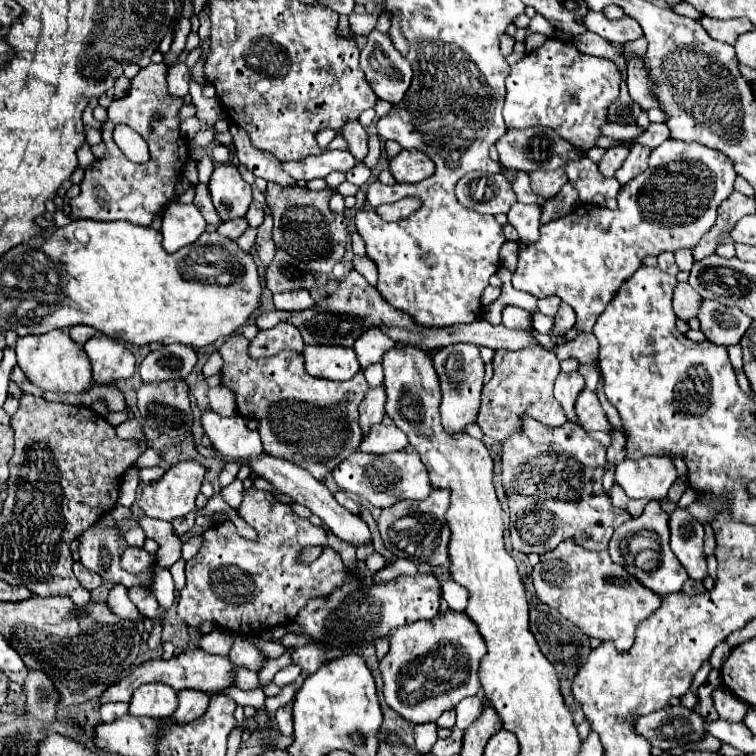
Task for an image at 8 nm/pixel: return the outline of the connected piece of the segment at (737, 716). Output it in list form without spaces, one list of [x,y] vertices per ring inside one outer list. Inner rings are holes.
[[[724,686],[716,688],[712,692],[712,698],[714,698],[714,708],[720,718],[726,718],[730,722],[742,722],[742,714],[746,712],[746,706],[748,706],[746,702],[742,702],[742,698],[734,696]]]

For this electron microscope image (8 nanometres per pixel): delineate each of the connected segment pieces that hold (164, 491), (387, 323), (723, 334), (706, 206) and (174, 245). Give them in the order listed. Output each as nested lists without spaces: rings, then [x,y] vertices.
[[[184,460],[184,462],[178,462],[174,466],[170,466],[170,470],[158,480],[158,482],[152,482],[152,484],[146,484],[142,488],[142,494],[140,494],[140,508],[144,510],[146,516],[150,518],[160,518],[160,520],[174,520],[174,518],[180,518],[180,516],[186,516],[188,512],[194,510],[194,500],[200,492],[200,486],[206,478],[206,466],[196,462],[196,460]]]
[[[350,270],[350,274],[338,286],[338,290],[334,294],[326,296],[324,300],[316,302],[312,308],[292,312],[292,314],[272,310],[272,312],[260,314],[256,322],[258,322],[258,328],[272,328],[278,322],[290,322],[300,330],[304,342],[314,344],[314,346],[352,346],[368,328],[382,330],[394,342],[414,342],[414,346],[422,346],[424,350],[438,350],[442,346],[456,344],[456,342],[470,342],[470,344],[476,344],[476,346],[488,346],[492,350],[502,350],[502,348],[504,350],[520,350],[520,348],[536,344],[536,340],[528,332],[508,330],[502,324],[492,326],[482,318],[474,320],[472,324],[454,324],[454,326],[448,326],[448,328],[418,326],[418,322],[414,322],[406,312],[400,312],[390,302],[386,302],[380,296],[380,292],[376,288],[372,288],[366,282],[366,278],[360,276],[356,270]]]
[[[702,300],[696,318],[700,320],[700,330],[704,332],[706,340],[720,346],[738,344],[746,332],[746,326],[752,322],[752,318],[742,310],[724,306],[714,300]]]
[[[666,140],[650,154],[650,166],[618,192],[618,210],[580,204],[564,218],[540,226],[540,238],[528,244],[512,276],[516,290],[536,298],[558,296],[576,312],[574,328],[592,332],[598,316],[618,288],[640,268],[646,256],[694,248],[712,228],[716,210],[734,192],[734,166],[718,150],[702,144]]]
[[[178,200],[170,202],[162,214],[162,236],[164,236],[164,250],[176,252],[204,232],[206,220],[202,218],[200,210],[194,204],[180,204]]]

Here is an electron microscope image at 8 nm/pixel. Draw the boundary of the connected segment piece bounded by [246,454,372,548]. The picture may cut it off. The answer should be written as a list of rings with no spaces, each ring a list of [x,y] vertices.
[[[260,454],[258,458],[250,458],[246,464],[252,466],[254,474],[258,474],[258,476],[266,478],[268,482],[272,482],[282,494],[288,494],[288,496],[292,496],[298,504],[308,506],[308,508],[312,510],[312,514],[320,516],[322,522],[324,522],[340,540],[344,540],[346,544],[356,546],[356,548],[358,548],[358,546],[364,546],[364,544],[372,544],[372,536],[370,536],[368,524],[366,524],[358,514],[352,514],[350,510],[342,508],[342,506],[334,500],[334,496],[330,494],[330,490],[328,490],[320,480],[316,480],[310,472],[302,470],[300,466],[294,466],[292,462],[286,462],[284,458],[274,458],[274,456],[270,456],[270,454]]]

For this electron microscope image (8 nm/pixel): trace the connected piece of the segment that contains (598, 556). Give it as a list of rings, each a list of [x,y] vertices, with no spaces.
[[[562,542],[554,550],[542,554],[540,562],[532,570],[532,582],[536,588],[536,596],[546,606],[556,608],[564,618],[574,622],[586,636],[598,638],[604,642],[612,640],[616,644],[616,648],[622,652],[630,650],[630,646],[634,644],[634,630],[636,630],[638,622],[648,618],[660,606],[660,600],[662,600],[662,598],[658,598],[658,594],[650,594],[650,590],[640,586],[634,576],[630,576],[630,574],[626,574],[626,570],[622,570],[622,566],[610,562],[610,556],[606,554],[606,550],[590,552],[582,546],[578,546],[576,542]]]

